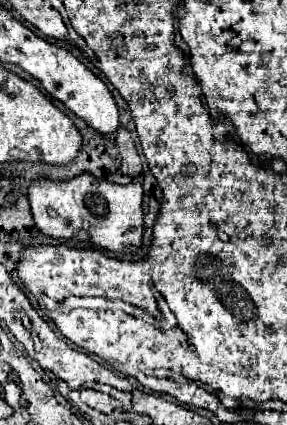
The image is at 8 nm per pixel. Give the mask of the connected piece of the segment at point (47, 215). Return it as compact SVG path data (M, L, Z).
M80 174L72 180L38 178L28 188L28 200L38 230L50 238L74 238L116 252L134 252L142 242L144 212L140 184L114 184L92 174Z

